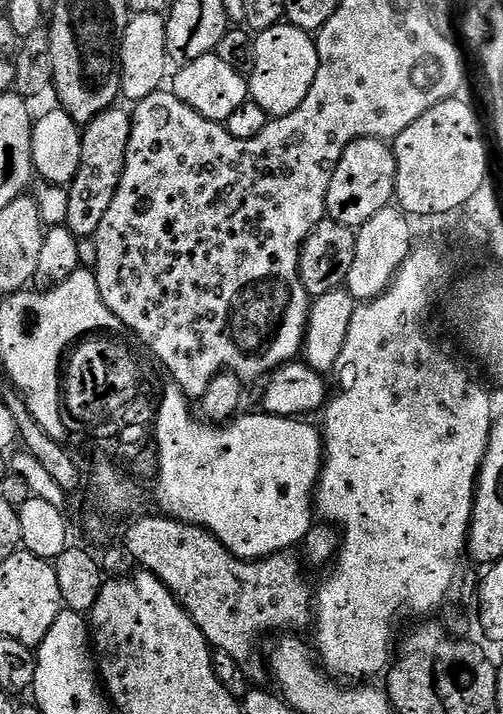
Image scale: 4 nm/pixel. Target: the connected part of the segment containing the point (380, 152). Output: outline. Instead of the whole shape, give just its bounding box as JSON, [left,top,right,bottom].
[326,140,396,229]

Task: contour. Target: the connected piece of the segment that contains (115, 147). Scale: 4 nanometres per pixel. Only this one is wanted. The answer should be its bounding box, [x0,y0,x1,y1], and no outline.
[64,106,132,238]

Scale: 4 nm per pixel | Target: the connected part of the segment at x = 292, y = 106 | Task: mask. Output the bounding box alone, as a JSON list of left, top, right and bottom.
[247,22,318,118]

